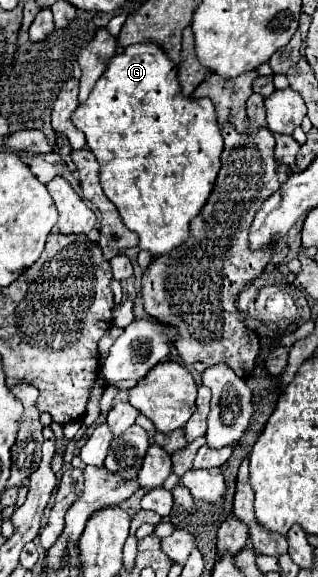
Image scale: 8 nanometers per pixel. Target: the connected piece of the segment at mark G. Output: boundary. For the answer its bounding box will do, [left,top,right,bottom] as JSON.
[71,43,223,255]

